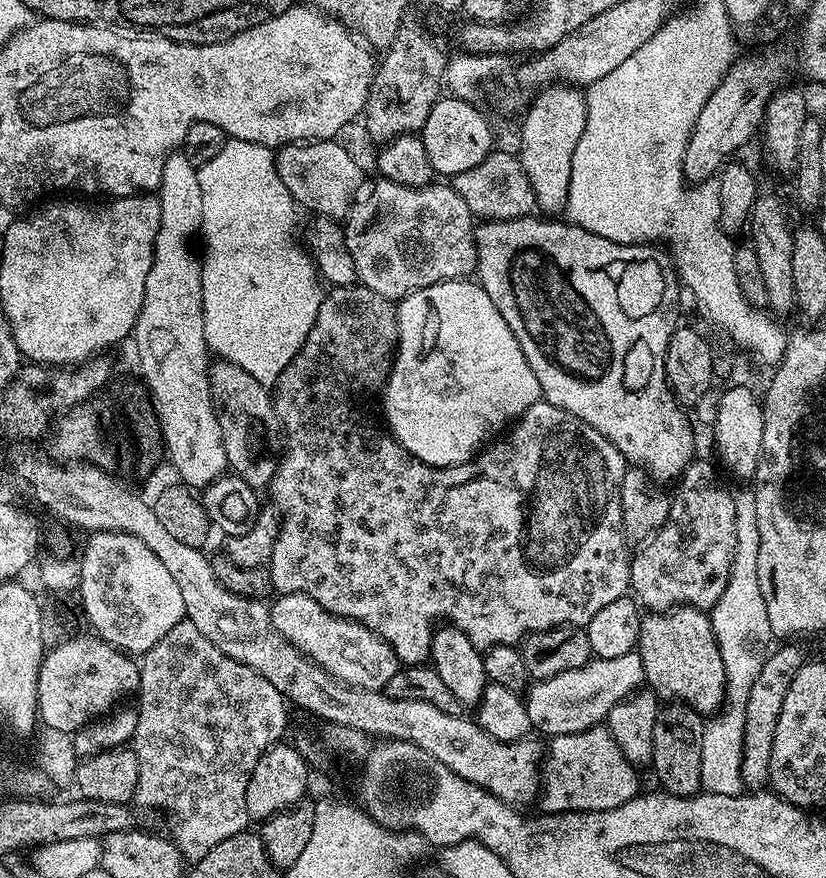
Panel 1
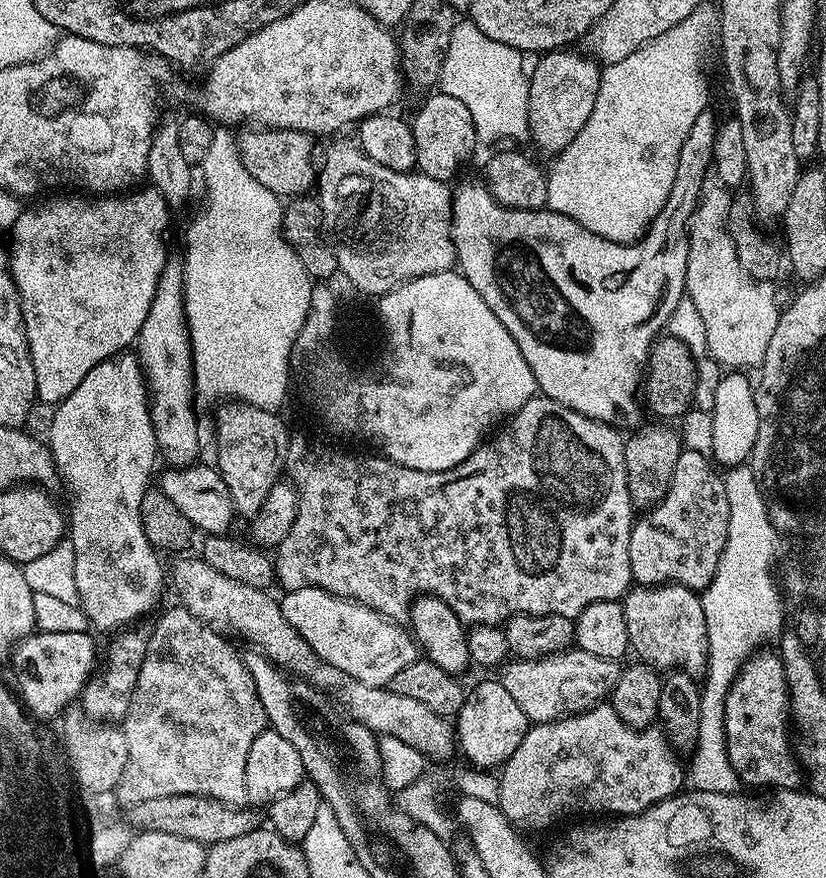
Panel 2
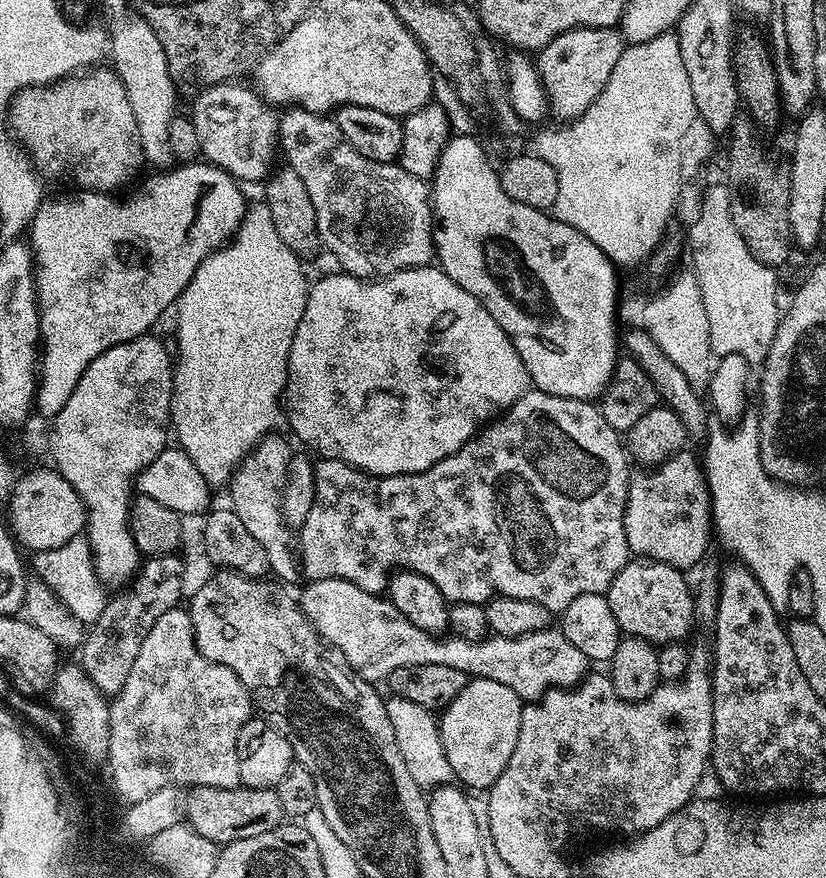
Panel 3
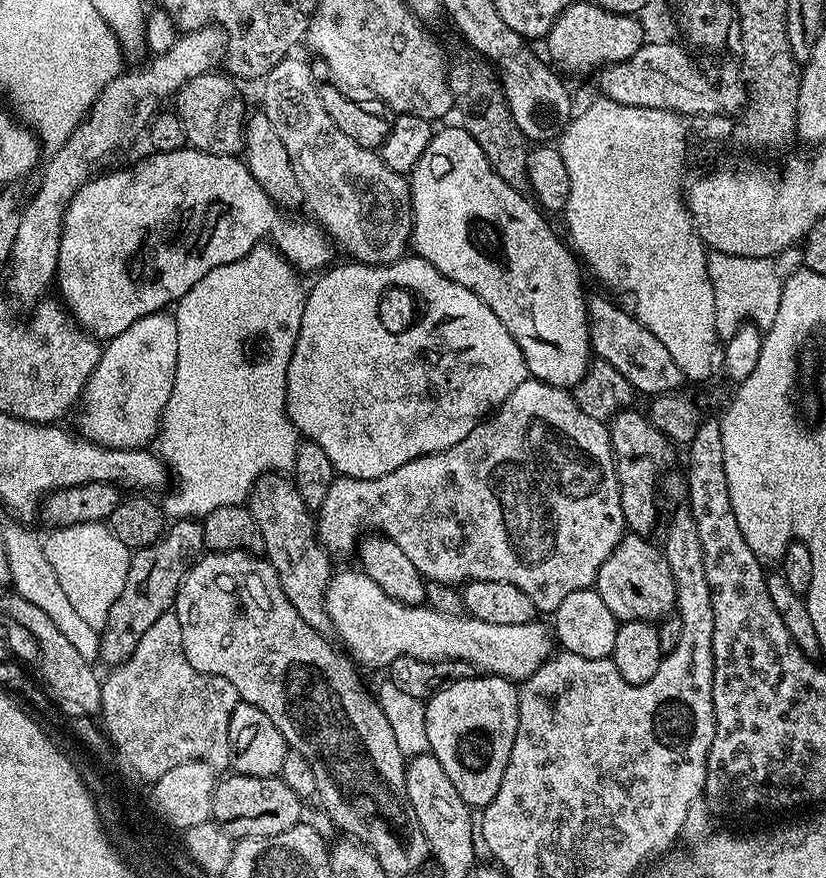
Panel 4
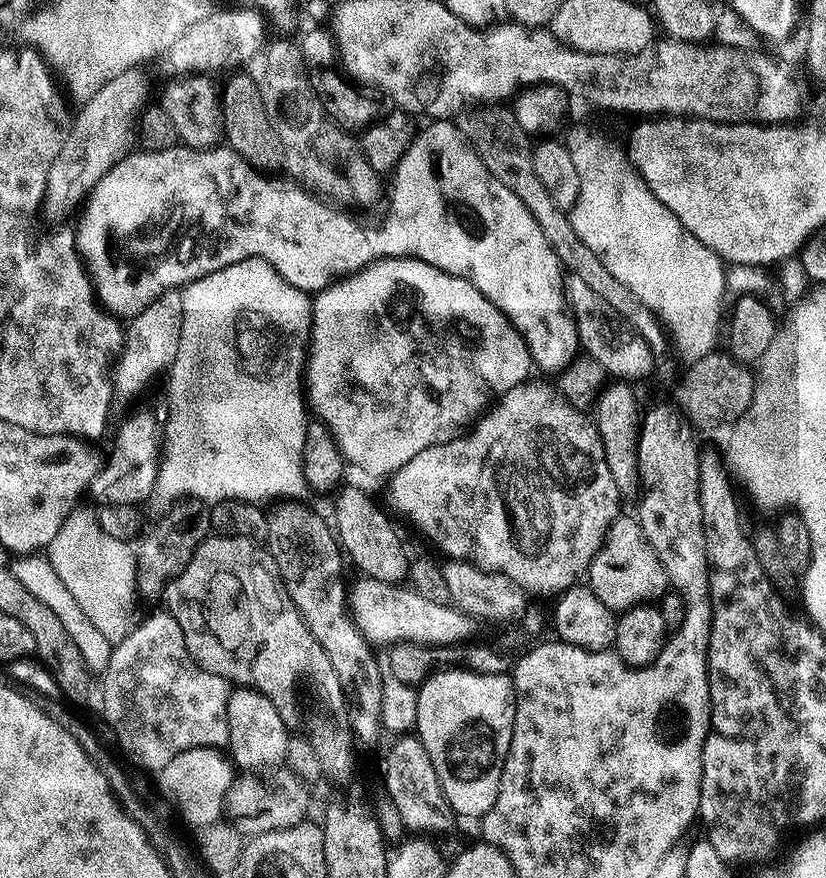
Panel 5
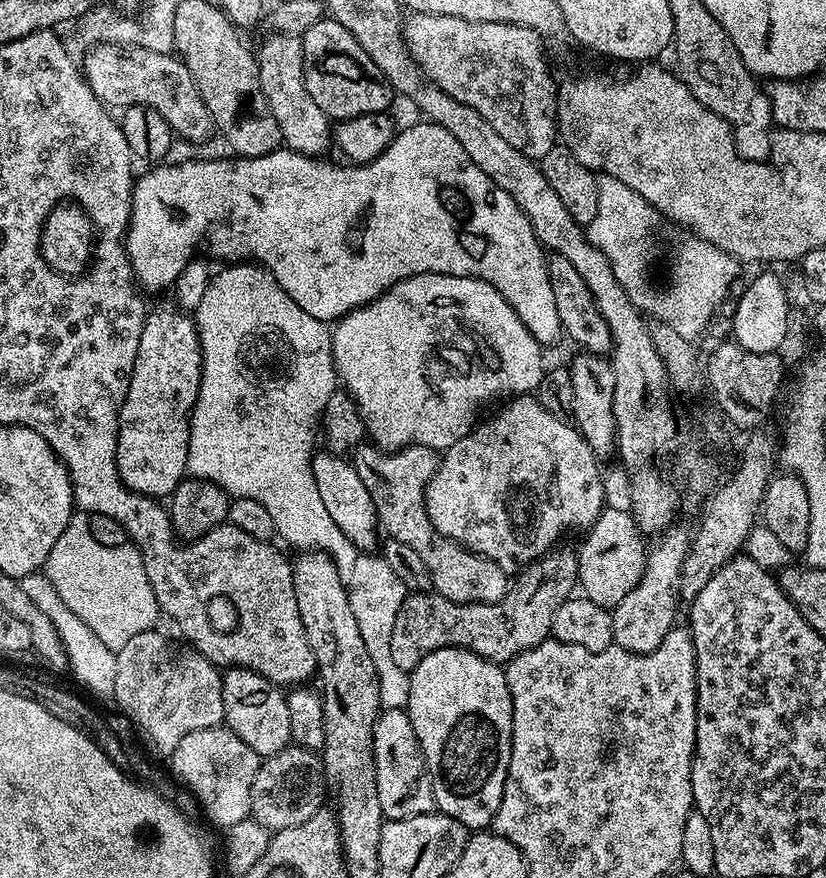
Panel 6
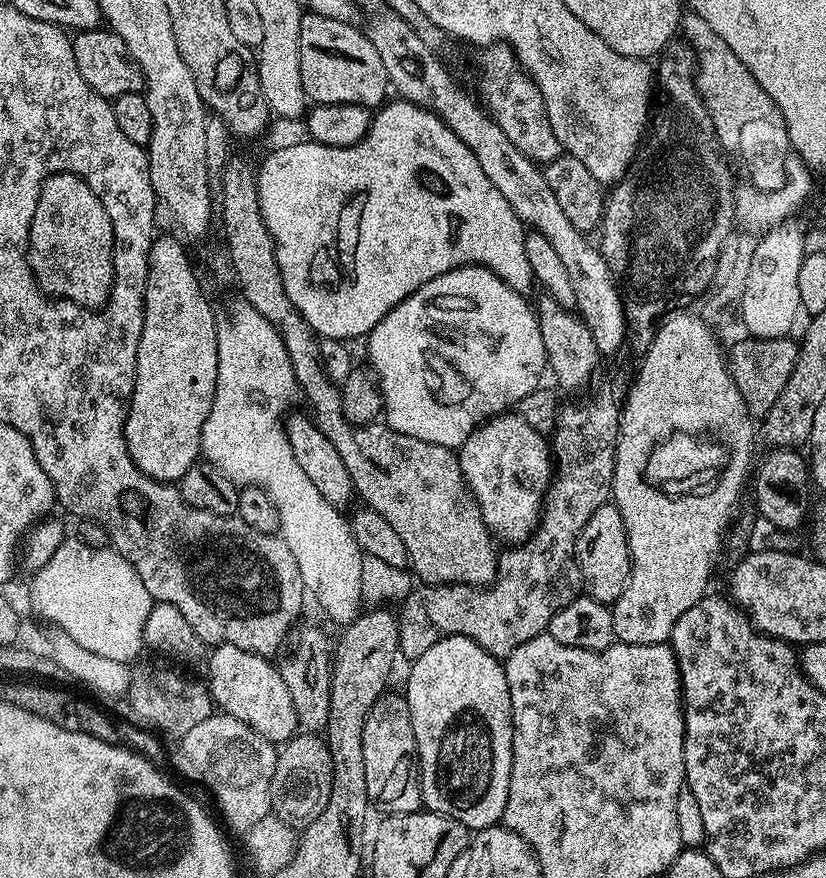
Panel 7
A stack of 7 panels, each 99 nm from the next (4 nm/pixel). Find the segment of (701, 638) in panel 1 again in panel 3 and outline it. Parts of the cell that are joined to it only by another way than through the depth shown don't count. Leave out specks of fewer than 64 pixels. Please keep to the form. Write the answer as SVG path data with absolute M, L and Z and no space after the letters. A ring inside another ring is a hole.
M629 559L626 566L610 582L607 590L614 622L618 622L624 636L637 636L646 642L663 646L687 641L692 623L697 623L698 613L694 592L684 581L685 573L679 568L657 560Z

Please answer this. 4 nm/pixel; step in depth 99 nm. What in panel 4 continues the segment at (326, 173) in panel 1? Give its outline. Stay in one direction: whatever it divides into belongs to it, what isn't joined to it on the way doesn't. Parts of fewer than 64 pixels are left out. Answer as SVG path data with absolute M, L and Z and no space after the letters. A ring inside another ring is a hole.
M211 70L186 82L184 87L174 96L174 101L176 101L174 111L182 122L184 133L191 147L197 148L199 152L209 152L219 156L236 156L242 148L242 116L240 120L240 111L244 108L244 100L240 97L239 90L235 88L237 85L227 75L221 74L219 76L217 72Z

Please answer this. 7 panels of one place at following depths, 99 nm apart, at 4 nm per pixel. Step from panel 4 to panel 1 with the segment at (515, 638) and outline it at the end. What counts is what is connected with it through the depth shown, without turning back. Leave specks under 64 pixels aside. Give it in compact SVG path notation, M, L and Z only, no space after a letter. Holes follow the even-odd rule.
M289 592L275 597L276 601L270 604L270 619L272 625L291 642L303 656L311 658L318 666L322 666L333 676L335 680L340 680L350 688L365 688L371 692L382 690L390 680L394 678L398 661L394 650L388 643L376 636L366 626L362 626L356 620L346 620L343 616L335 616L333 612L327 612L314 598L306 594ZM633 650L622 654L622 658L593 658L587 664L571 668L562 674L537 680L527 689L523 702L526 714L530 714L530 722L537 733L545 732L545 737L548 738L578 734L607 721L610 710L627 700L644 683L644 667L640 654Z

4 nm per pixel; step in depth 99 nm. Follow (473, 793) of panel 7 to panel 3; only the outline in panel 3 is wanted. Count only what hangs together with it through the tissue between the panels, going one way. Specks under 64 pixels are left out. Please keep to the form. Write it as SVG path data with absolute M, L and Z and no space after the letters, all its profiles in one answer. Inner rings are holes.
M469 679L468 685L450 702L447 708L439 713L442 748L446 752L446 759L450 762L455 779L465 789L481 788L487 790L494 782L498 782L498 774L506 770L506 762L510 762L510 754L514 754L514 746L518 746L518 730L522 726L522 710L524 704L520 696L510 690L510 686L502 686L502 682Z

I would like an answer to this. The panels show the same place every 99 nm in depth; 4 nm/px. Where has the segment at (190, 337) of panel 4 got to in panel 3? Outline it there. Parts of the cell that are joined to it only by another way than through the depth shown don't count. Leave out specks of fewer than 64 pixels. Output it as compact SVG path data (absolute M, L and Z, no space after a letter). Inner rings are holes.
M257 202L249 207L244 214L244 221L240 223L240 229L235 236L222 248L217 248L211 252L205 260L198 266L194 278L186 286L186 290L180 295L178 303L175 305L176 312L176 348L178 355L174 360L174 375L172 377L172 414L170 417L171 427L174 429L174 440L184 453L198 466L202 478L206 478L209 486L216 484L227 485L231 481L232 475L236 472L236 467L242 463L249 452L264 439L265 436L275 433L279 424L285 423L286 417L282 411L281 400L284 395L284 387L288 381L288 355L290 346L294 342L294 330L298 330L298 322L302 322L302 310L306 310L306 298L310 280L304 277L304 268L301 257L295 256L278 238L278 230L274 230L274 218L270 218L268 205Z

